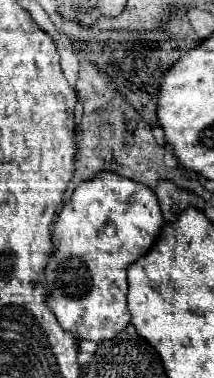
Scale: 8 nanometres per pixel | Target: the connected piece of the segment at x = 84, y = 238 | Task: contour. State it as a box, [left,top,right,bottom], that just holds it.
[43,171,165,343]

